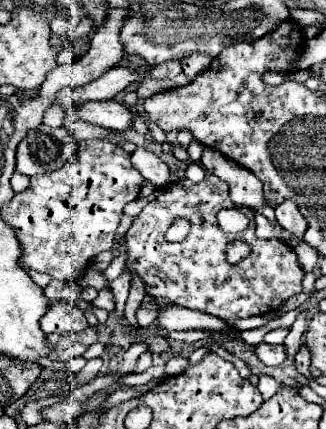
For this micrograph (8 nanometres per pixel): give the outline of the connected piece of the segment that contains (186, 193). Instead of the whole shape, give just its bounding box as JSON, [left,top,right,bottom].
[124,176,304,322]

